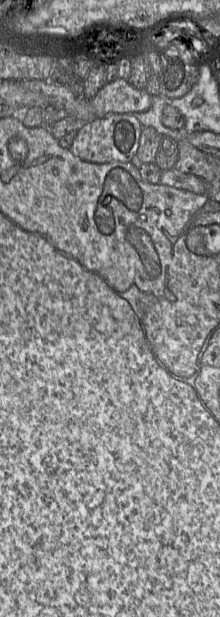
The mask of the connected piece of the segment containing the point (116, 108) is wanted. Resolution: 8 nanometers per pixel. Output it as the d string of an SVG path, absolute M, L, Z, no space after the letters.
M117 78L104 84L90 100L95 117L109 114L140 113L151 107L152 96L145 89L131 86L127 80Z

